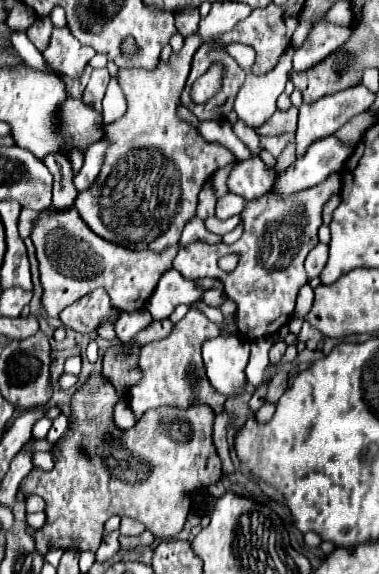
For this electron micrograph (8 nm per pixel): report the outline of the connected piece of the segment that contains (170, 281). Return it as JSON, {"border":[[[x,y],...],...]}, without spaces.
{"border":[[[176,268],[166,270],[166,274],[162,274],[160,282],[158,282],[158,290],[154,290],[154,294],[150,296],[150,302],[146,302],[146,310],[156,318],[168,318],[174,310],[174,306],[178,304],[194,304],[196,300],[200,300],[202,290],[196,288],[196,284],[192,280],[186,280]]]}

